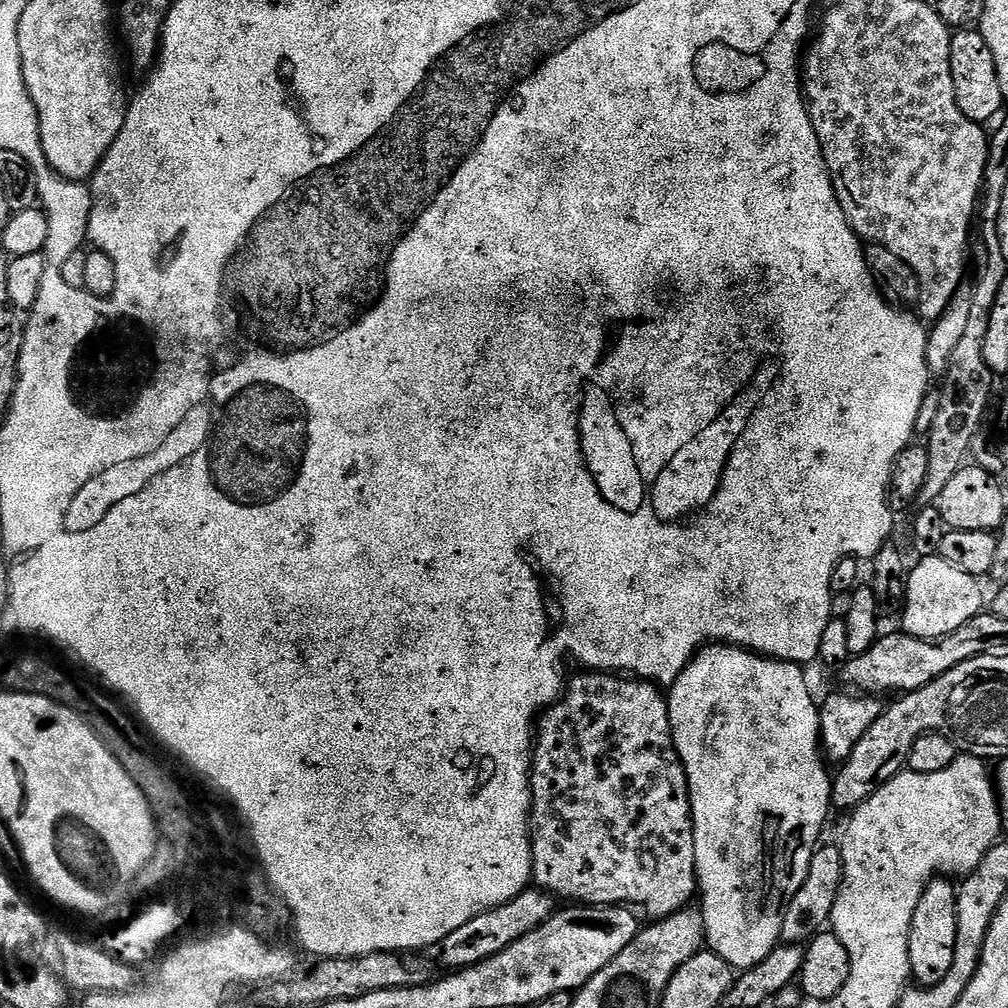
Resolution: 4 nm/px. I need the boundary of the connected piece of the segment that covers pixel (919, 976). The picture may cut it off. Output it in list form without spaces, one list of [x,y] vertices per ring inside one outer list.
[[[934,879],[922,890],[918,906],[914,906],[914,918],[910,922],[908,935],[908,953],[911,979],[917,985],[929,988],[942,982],[954,962],[954,946],[958,942],[957,891],[957,885],[951,879]]]

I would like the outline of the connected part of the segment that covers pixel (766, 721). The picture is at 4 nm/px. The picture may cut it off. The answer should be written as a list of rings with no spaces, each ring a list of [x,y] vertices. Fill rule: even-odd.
[[[714,644],[701,648],[666,692],[672,741],[678,750],[688,779],[688,797],[694,826],[698,904],[700,900],[699,907],[704,917],[704,939],[707,947],[717,952],[734,970],[747,970],[758,966],[781,943],[784,911],[794,898],[794,894],[798,894],[802,882],[806,882],[806,874],[810,870],[810,858],[821,843],[820,831],[823,830],[824,823],[828,820],[828,812],[830,813],[832,808],[832,780],[830,772],[828,776],[827,770],[824,769],[826,760],[822,755],[820,709],[818,700],[812,697],[812,692],[808,689],[808,680],[804,677],[804,672],[805,669],[801,665],[791,664],[785,660],[774,660],[771,656],[761,656],[758,652],[749,652],[747,648]]]

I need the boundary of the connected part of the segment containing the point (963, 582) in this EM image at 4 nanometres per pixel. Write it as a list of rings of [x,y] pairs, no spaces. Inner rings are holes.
[[[939,554],[923,557],[919,563],[908,573],[908,597],[902,609],[903,631],[923,640],[939,640],[981,615],[981,581],[977,577],[962,574],[958,566],[950,566],[950,562],[943,560]]]

